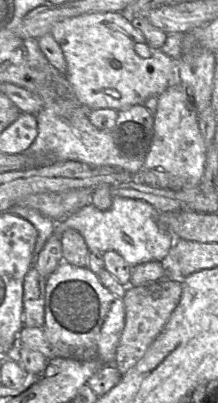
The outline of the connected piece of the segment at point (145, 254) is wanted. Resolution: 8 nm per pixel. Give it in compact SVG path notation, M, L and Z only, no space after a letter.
M115 196L108 210L101 211L90 202L57 222L54 234L60 238L66 229L75 229L83 236L90 252L104 253L113 250L133 268L149 261L162 262L171 250L176 238L159 224L158 214L159 212L144 200Z

